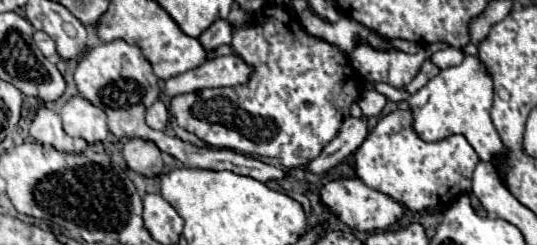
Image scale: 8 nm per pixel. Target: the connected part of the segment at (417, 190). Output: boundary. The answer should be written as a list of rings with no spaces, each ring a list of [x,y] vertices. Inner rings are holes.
[[[395,109],[381,117],[369,137],[353,155],[355,175],[371,189],[391,195],[395,201],[421,213],[427,209],[443,209],[453,197],[471,191],[471,175],[479,157],[461,135],[445,137],[445,141],[427,143],[413,129],[413,115]]]

